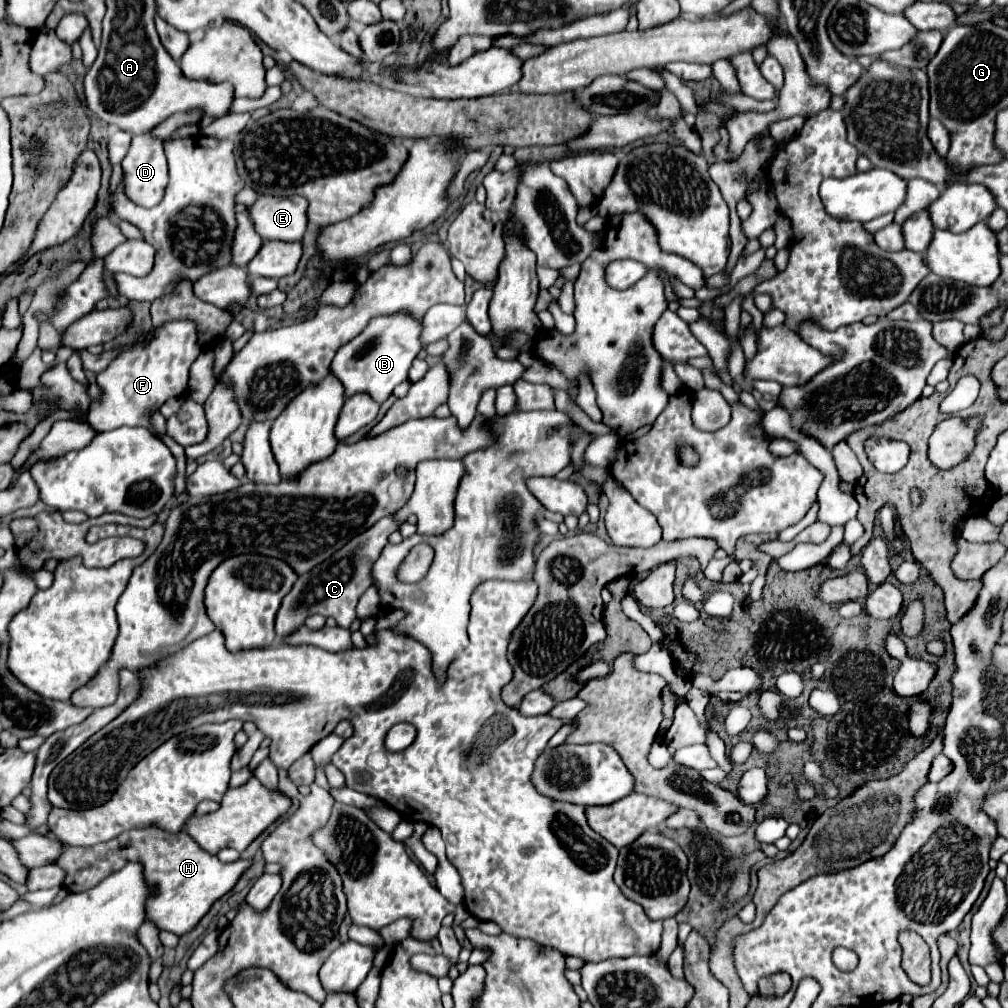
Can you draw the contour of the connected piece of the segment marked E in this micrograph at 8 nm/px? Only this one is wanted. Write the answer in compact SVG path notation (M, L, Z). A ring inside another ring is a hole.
M260 195L248 207L248 215L262 239L300 241L308 223L306 207L308 201L304 197Z

